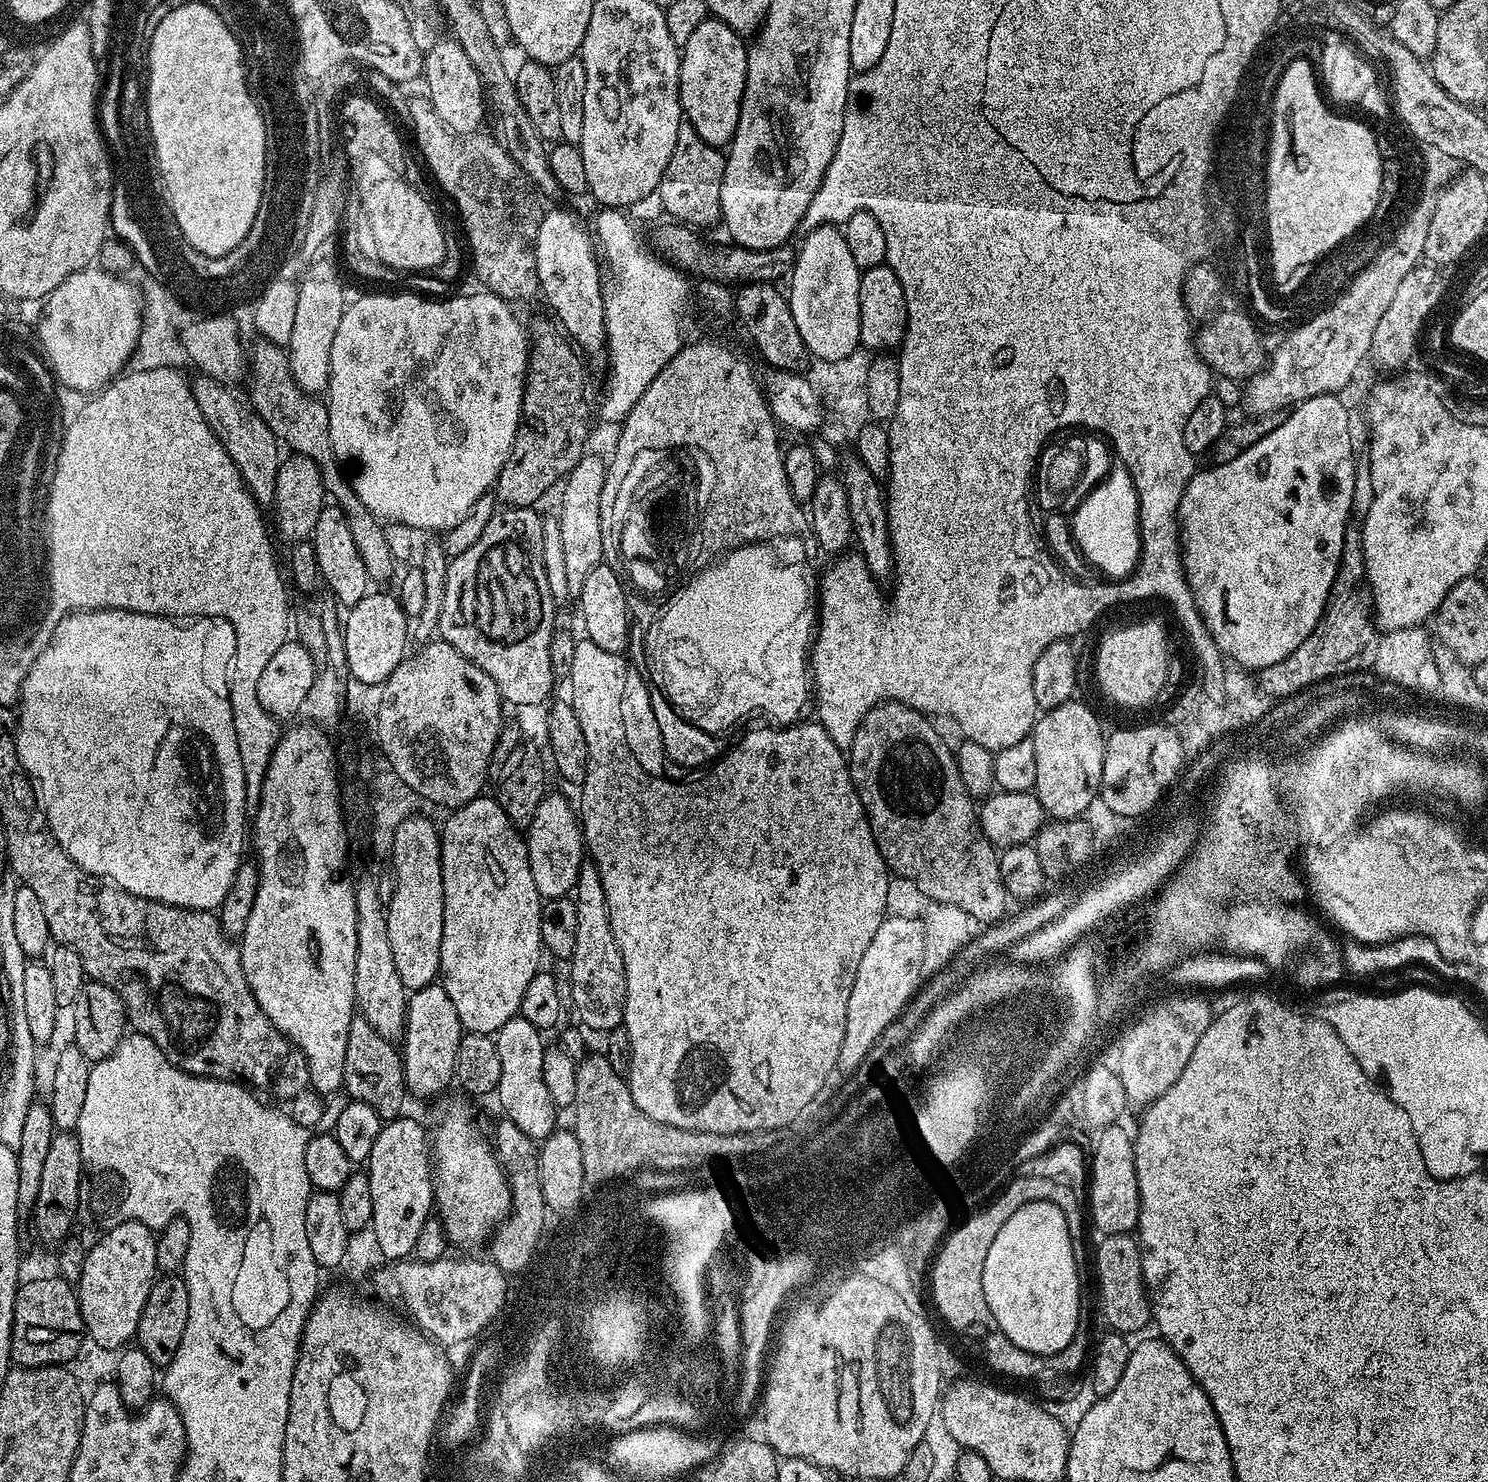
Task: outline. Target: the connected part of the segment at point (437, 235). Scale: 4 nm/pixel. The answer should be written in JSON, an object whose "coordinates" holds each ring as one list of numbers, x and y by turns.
{"coordinates":[[360,166,350,169,350,180,356,183,356,196,360,199,360,208,364,211,364,216,368,219,368,232,372,235,374,255,377,260,382,261,386,266,395,268,397,273,404,272,424,272,427,268,439,269,444,257,444,234,445,225,440,225,440,220,436,217,436,212,432,209,432,204,424,196,412,196,416,188,412,184,407,184,404,176,370,176,362,174]]}

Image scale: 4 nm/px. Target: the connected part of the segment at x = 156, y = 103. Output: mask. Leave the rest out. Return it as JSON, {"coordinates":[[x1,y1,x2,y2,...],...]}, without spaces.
{"coordinates":[[189,2,170,10,166,18,158,22,158,26,152,29,152,41,150,42,150,100,148,105,148,120,151,139,154,142,157,156,157,166,160,168,160,176,164,180,166,191,169,195,169,204,172,213,184,235,187,247,201,252,206,256,226,255,246,238,251,226,254,224,255,215,258,214,259,202,262,201,263,188,252,184,252,158,260,158,260,116,252,116,252,104,250,100,244,100,244,82,238,75,238,66,244,53,240,51,240,44,235,40,234,34,227,29,226,24,210,6,203,2]]}

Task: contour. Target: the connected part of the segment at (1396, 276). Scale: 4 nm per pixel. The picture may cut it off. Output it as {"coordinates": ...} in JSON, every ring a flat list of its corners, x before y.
{"coordinates":[[1398,240,1392,243,1392,247,1384,252,1375,264,1368,267,1368,270,1356,281,1352,291,1344,296,1343,300,1332,307,1327,315,1320,316,1315,323,1308,324,1303,331,1296,332,1287,344,1280,344,1279,355,1276,356,1275,363,1272,364,1271,371,1258,373,1247,381,1244,388,1243,403,1248,404,1249,413,1256,416,1266,415,1268,412,1282,410,1283,408,1291,409,1293,406,1300,404,1304,400,1309,400,1315,396,1330,396,1333,394,1343,393,1343,388,1351,382,1356,376,1356,371,1360,368,1360,363,1369,359,1369,353,1373,351,1372,337,1374,330,1378,327,1378,322,1383,321,1383,315,1387,307,1394,302,1394,294,1397,293,1397,287,1401,284,1402,278,1410,274,1412,269,1422,259,1424,251,1420,244,1426,246,1426,240]]}

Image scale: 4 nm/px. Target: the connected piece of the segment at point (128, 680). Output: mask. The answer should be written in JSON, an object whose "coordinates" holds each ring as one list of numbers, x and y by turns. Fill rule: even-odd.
{"coordinates":[[117,608,77,610,61,616,53,630,53,638,38,654,34,666,20,687,18,715,16,716,16,757,20,768,36,783,40,791,42,815,47,828,54,834,58,846,74,863,90,876,107,878,117,888,147,900,160,900,175,908,192,908,196,912,212,912,229,893,234,874,243,863,242,852,248,834,245,794,245,770,238,751,231,701,230,672,220,668,220,640,216,640,216,624,208,624,211,616,202,616,191,622,177,622,166,616,151,616,141,612,127,612]]}

